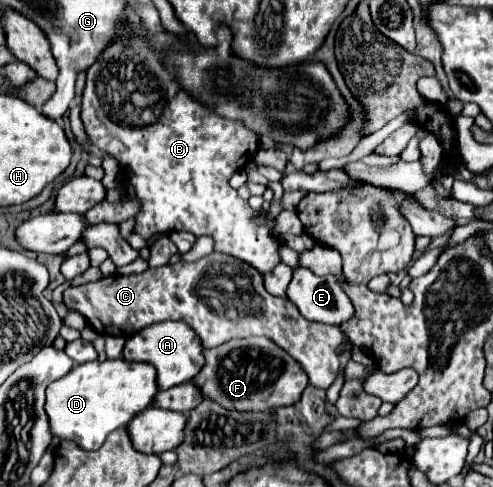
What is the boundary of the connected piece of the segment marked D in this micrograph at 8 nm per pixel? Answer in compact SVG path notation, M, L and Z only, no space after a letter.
M107 359L107 361L93 361L93 363L83 363L77 365L69 377L61 377L57 381L53 381L47 387L47 403L45 403L45 411L49 415L49 423L51 423L51 431L61 437L61 439L71 439L75 441L79 447L87 449L87 451L95 451L103 445L105 437L119 429L119 427L127 427L129 421L145 411L151 403L153 397L157 393L157 381L155 381L155 369L153 365L147 363L131 363L125 359Z

